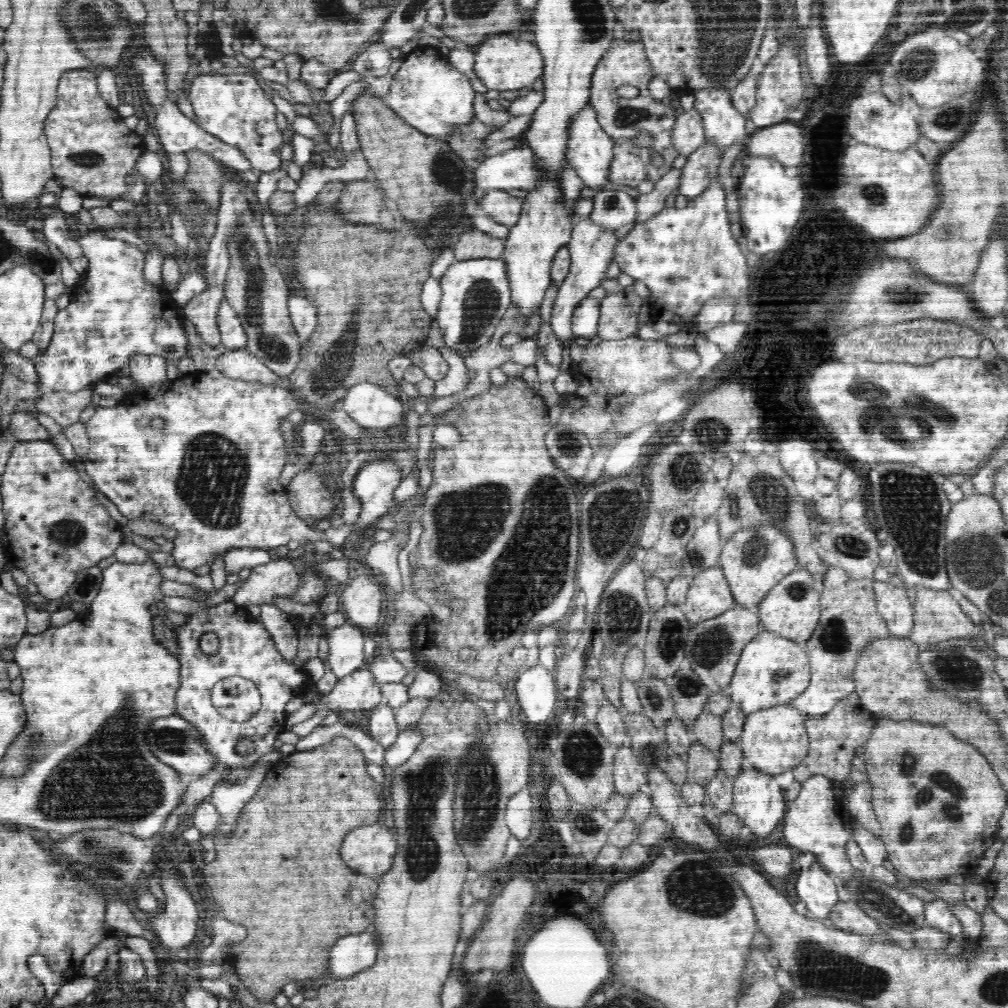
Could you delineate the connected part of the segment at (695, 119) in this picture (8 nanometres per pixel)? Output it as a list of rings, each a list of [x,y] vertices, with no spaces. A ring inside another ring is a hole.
[[[696,108],[680,114],[673,127],[671,143],[680,156],[688,156],[696,152],[705,142],[702,117]]]

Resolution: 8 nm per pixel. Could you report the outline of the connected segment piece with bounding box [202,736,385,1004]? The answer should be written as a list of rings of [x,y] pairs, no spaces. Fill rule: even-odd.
[[[336,736],[334,740],[316,750],[308,752],[296,750],[294,754],[284,756],[284,760],[280,759],[280,764],[272,766],[272,772],[268,772],[264,778],[264,784],[260,786],[257,794],[240,811],[234,832],[216,833],[214,836],[216,860],[202,866],[212,902],[214,906],[218,906],[218,910],[226,920],[248,928],[248,938],[240,944],[234,944],[227,952],[228,960],[222,962],[240,962],[234,964],[235,971],[239,972],[240,980],[243,980],[248,992],[251,992],[256,1000],[270,1004],[274,997],[282,994],[282,986],[286,983],[296,981],[304,984],[328,972],[330,966],[326,962],[326,956],[330,946],[342,936],[348,936],[352,932],[362,932],[376,918],[374,917],[375,894],[381,879],[350,870],[350,867],[340,860],[338,852],[340,844],[344,842],[344,836],[352,832],[352,828],[360,828],[362,824],[372,824],[372,814],[374,812],[378,814],[382,809],[380,804],[384,804],[385,796],[382,792],[383,786],[374,784],[376,782],[368,776],[366,758],[358,746],[343,736]],[[302,856],[326,856],[326,858],[316,860]],[[258,902],[268,904],[266,910],[264,906],[256,906]],[[276,928],[278,932],[282,928],[284,934],[282,940],[280,938],[276,940],[272,936]]]

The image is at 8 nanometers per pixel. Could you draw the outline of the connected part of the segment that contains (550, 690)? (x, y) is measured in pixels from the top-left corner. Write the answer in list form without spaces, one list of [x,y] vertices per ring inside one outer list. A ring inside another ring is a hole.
[[[542,666],[517,675],[515,682],[516,698],[521,714],[528,725],[536,726],[554,714],[558,702],[557,688],[553,675],[550,676]]]

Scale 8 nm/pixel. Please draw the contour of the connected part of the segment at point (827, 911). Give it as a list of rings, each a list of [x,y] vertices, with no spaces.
[[[817,864],[810,866],[808,870],[801,871],[795,884],[797,897],[805,902],[809,915],[814,918],[829,918],[835,904],[843,899],[842,894],[836,894],[836,880]]]

